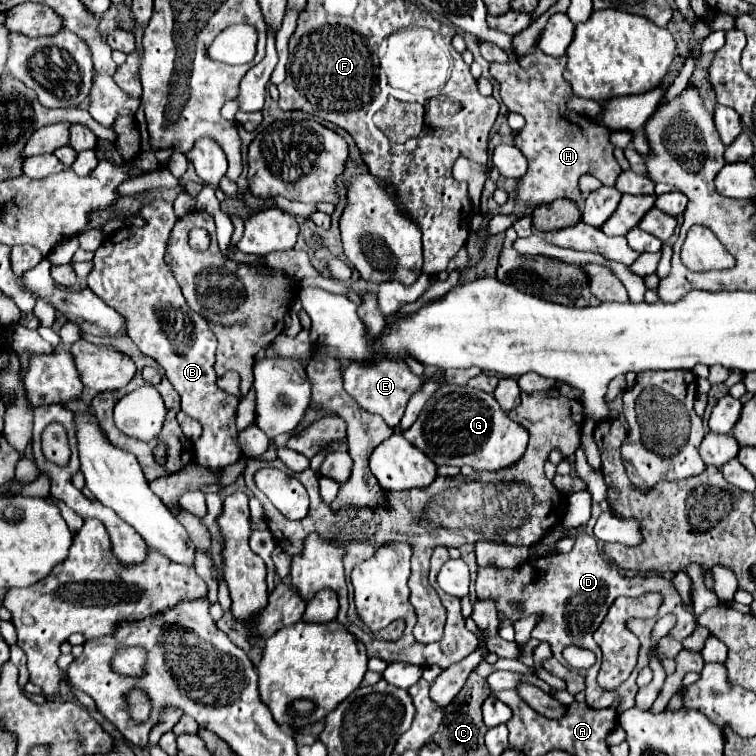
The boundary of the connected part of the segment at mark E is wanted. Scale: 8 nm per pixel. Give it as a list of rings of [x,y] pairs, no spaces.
[[[374,357],[368,365],[350,365],[344,369],[342,379],[344,391],[368,413],[380,415],[390,427],[400,423],[410,395],[422,385],[422,379],[416,377],[404,361],[396,361],[396,357]]]

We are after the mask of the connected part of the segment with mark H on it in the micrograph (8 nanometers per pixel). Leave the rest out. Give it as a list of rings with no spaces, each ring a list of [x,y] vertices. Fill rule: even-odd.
[[[530,53],[508,63],[490,63],[490,75],[498,83],[504,105],[526,119],[524,129],[514,133],[514,145],[528,159],[528,173],[516,183],[516,203],[526,207],[552,203],[560,197],[578,203],[582,195],[578,187],[580,175],[590,173],[612,187],[622,173],[614,157],[614,145],[610,143],[612,131],[568,109],[570,85],[562,77],[564,69],[564,55],[550,57],[546,53]],[[568,115],[576,115],[576,121]]]

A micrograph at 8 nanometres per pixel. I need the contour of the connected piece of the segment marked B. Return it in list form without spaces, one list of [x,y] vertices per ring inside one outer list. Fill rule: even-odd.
[[[162,199],[150,201],[140,213],[146,217],[148,225],[120,229],[108,237],[94,255],[94,267],[88,273],[86,283],[98,297],[126,317],[128,337],[142,353],[158,361],[168,381],[182,397],[182,411],[202,425],[202,435],[194,443],[196,461],[210,469],[220,469],[242,455],[236,437],[238,397],[216,385],[216,337],[204,317],[186,305],[186,299],[164,261],[166,243],[176,223],[172,205]],[[180,341],[188,343],[182,345]]]

